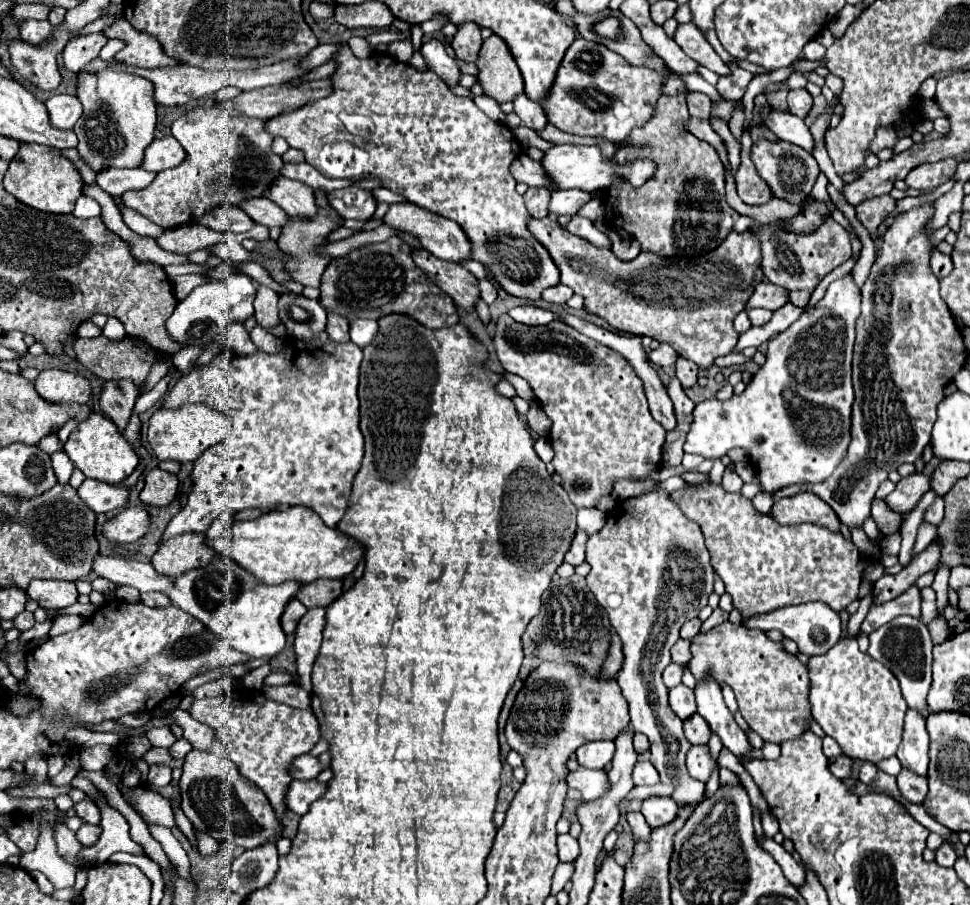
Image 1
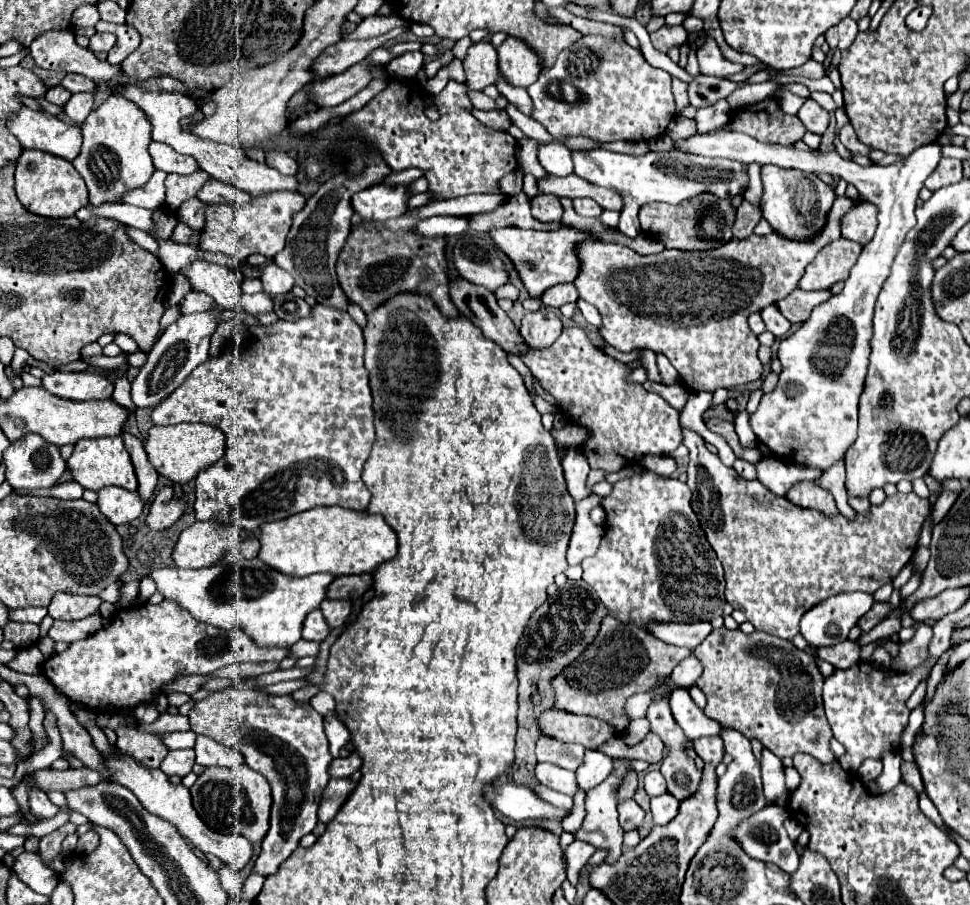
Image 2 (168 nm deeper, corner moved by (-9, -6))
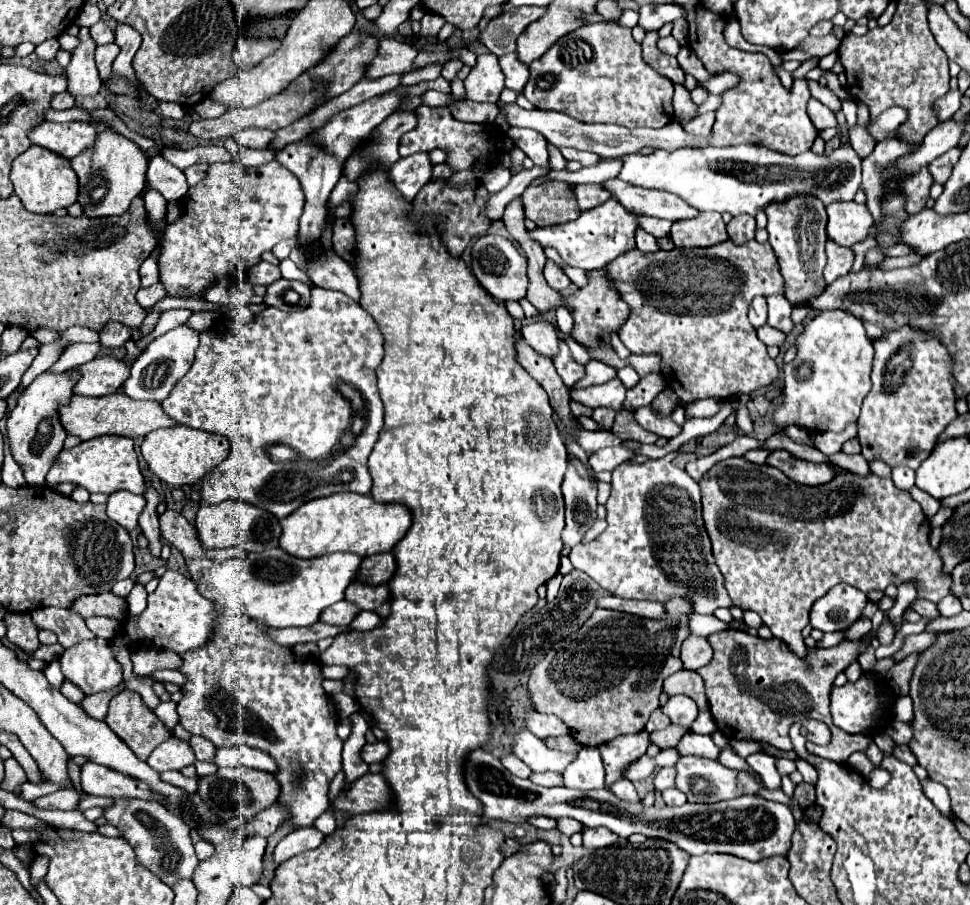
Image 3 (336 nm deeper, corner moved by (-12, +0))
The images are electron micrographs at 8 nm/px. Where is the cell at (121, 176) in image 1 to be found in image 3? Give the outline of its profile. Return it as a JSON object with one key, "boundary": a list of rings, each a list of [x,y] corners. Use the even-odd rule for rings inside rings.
{"boundary":[[[160,155],[150,159],[146,177],[148,179],[142,189],[142,195],[146,195],[150,189],[154,189],[154,191],[162,193],[166,201],[174,201],[174,199],[182,199],[188,193],[188,183],[186,183],[184,173],[180,169],[176,169],[174,165],[168,165],[168,161],[164,161]]]}

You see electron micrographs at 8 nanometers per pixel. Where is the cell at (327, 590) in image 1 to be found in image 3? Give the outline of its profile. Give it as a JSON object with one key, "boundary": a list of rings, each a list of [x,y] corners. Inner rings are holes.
{"boundary":[[[392,553],[372,555],[372,557],[362,559],[360,571],[356,573],[356,581],[366,583],[366,585],[384,585],[392,579],[394,569],[396,569],[396,563],[394,563]]]}

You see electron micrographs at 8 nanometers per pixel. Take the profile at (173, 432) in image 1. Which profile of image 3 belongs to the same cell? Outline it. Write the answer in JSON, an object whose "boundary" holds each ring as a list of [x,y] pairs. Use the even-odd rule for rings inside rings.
{"boundary":[[[174,425],[148,433],[140,449],[150,471],[160,481],[168,485],[194,485],[204,473],[212,471],[216,465],[220,465],[226,459],[228,439],[210,431],[192,429],[186,425]]]}

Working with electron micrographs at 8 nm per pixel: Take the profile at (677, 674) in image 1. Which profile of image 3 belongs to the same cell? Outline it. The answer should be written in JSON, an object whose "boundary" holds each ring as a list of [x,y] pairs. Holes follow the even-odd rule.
{"boundary":[[[688,637],[682,643],[682,663],[684,669],[700,669],[704,665],[708,665],[712,659],[712,649],[708,645],[708,641],[702,637]]]}

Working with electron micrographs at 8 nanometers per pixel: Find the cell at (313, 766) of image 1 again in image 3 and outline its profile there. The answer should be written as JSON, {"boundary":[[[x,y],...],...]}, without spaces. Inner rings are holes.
{"boundary":[[[376,741],[376,743],[366,743],[360,751],[360,757],[366,763],[380,763],[384,761],[384,757],[388,755],[388,743],[384,741]]]}

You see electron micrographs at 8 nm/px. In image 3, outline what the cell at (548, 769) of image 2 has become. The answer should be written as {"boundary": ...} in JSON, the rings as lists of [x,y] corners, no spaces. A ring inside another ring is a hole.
{"boundary":[[[524,731],[524,733],[520,733],[516,737],[514,755],[518,755],[534,773],[554,771],[554,773],[560,773],[560,775],[564,773],[568,763],[576,757],[576,755],[568,755],[568,753],[560,753],[560,751],[548,749],[530,731]]]}

